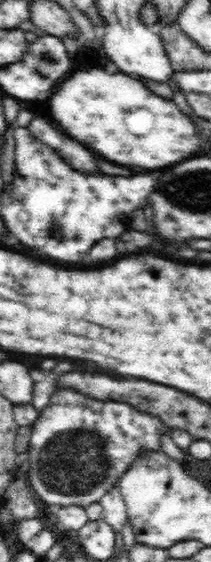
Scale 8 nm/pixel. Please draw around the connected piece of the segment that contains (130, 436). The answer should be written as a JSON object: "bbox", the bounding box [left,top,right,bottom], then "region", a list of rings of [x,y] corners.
{"bbox":[27,388,168,508],"region":[[[57,388],[52,394],[50,404],[39,413],[32,424],[27,449],[31,460],[28,483],[32,485],[38,499],[47,506],[78,505],[85,508],[92,502],[99,502],[108,490],[118,484],[121,474],[138,453],[162,451],[160,437],[166,433],[168,432],[160,419],[140,412],[129,404],[97,400],[73,388]]]}

